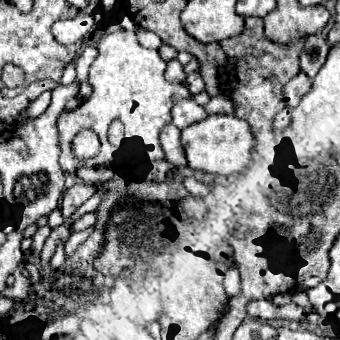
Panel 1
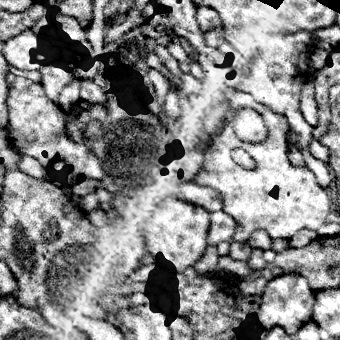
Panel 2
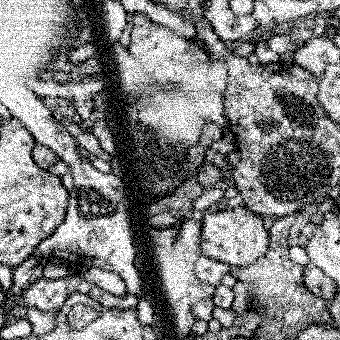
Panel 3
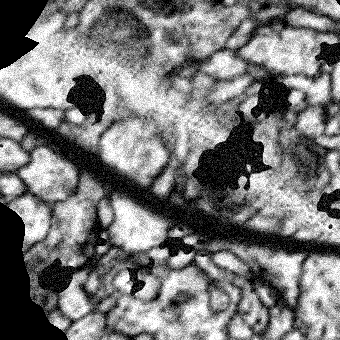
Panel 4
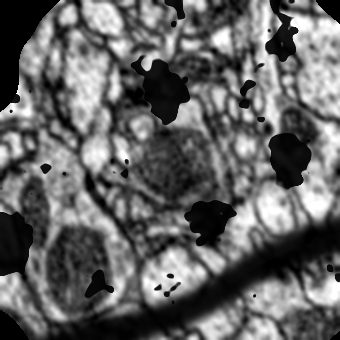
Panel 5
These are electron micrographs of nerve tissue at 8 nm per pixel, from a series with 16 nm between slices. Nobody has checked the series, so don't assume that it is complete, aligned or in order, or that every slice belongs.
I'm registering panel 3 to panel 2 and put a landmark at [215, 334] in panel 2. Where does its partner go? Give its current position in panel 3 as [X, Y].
[306, 315]

